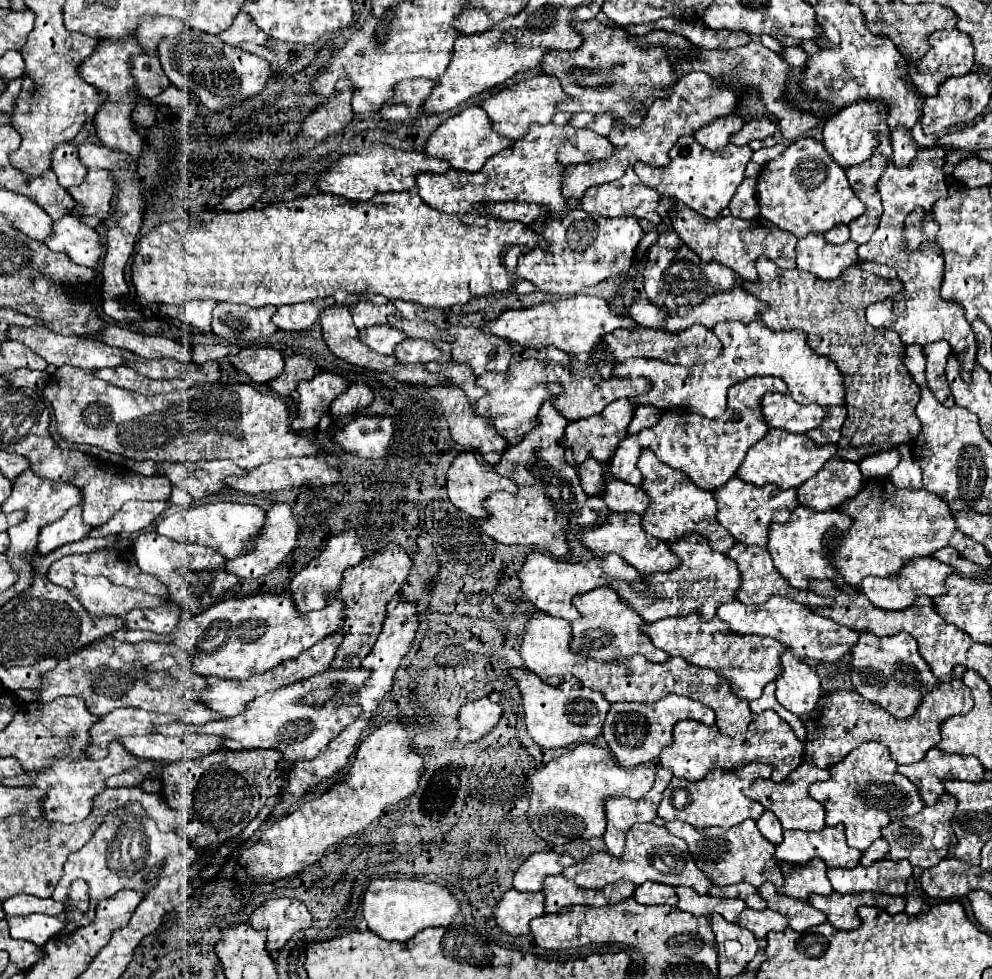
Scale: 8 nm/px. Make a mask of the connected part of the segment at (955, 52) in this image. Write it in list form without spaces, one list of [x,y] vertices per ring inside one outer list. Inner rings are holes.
[[[951,29],[951,31],[935,31],[929,35],[929,45],[931,49],[925,53],[925,57],[917,59],[915,63],[909,65],[911,71],[911,79],[917,85],[917,89],[927,97],[927,95],[935,95],[937,87],[949,79],[949,77],[959,77],[959,75],[967,75],[971,73],[975,61],[973,61],[973,47],[971,47],[971,37],[961,33],[959,29]]]

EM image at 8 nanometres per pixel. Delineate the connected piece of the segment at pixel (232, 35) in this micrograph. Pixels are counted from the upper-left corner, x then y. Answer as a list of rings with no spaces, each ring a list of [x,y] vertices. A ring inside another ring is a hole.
[[[239,13],[229,29],[225,29],[219,39],[229,45],[239,45],[241,41],[251,41],[257,35],[255,23],[251,23],[251,17],[247,13]]]

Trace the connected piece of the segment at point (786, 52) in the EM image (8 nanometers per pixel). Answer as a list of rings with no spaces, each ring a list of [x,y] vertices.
[[[784,47],[779,55],[792,68],[803,67],[805,61],[807,61],[807,53],[801,50],[800,47]]]

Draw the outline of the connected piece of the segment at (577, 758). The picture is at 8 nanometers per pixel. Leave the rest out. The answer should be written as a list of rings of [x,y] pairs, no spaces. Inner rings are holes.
[[[593,743],[577,745],[575,749],[567,751],[565,755],[549,761],[547,765],[535,769],[531,773],[531,797],[527,809],[529,827],[541,839],[561,845],[573,839],[593,839],[601,837],[605,831],[605,811],[603,799],[605,797],[643,797],[653,781],[655,769],[647,767],[621,767],[607,749],[597,747]]]

